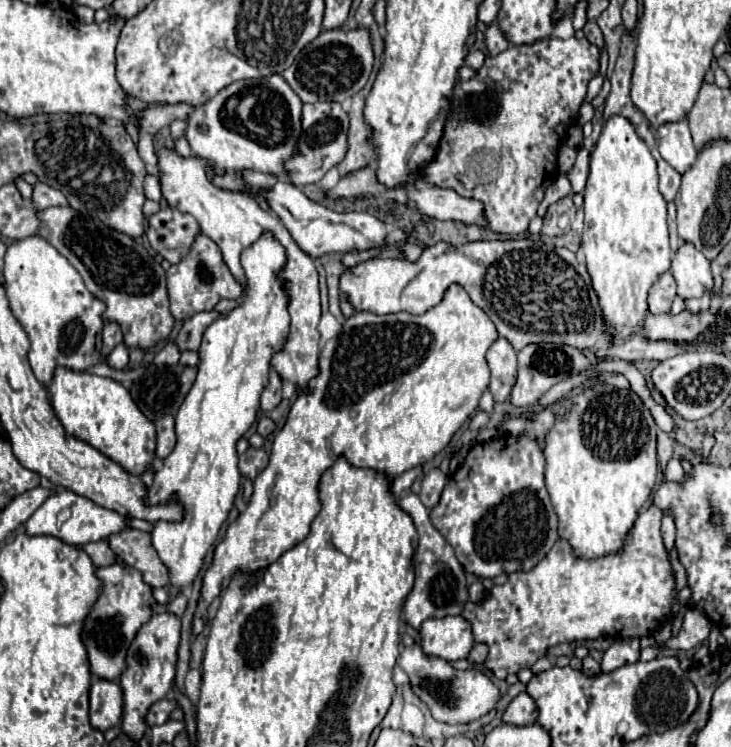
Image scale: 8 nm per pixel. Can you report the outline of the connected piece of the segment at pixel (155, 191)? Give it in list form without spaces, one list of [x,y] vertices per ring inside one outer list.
[[[147,175],[144,181],[144,192],[147,199],[159,201],[159,199],[161,199],[161,191],[159,191],[159,177],[155,177],[155,175]]]

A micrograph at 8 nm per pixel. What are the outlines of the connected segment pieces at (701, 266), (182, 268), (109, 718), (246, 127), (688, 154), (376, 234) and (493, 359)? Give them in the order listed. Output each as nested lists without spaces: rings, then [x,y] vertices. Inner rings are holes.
[[[683,243],[679,247],[673,257],[671,271],[677,281],[677,295],[681,299],[703,297],[705,293],[713,291],[713,275],[709,261],[691,243]]]
[[[199,233],[195,237],[195,243],[191,245],[191,251],[179,263],[171,265],[165,275],[167,275],[169,309],[171,309],[171,315],[175,317],[176,323],[165,347],[156,354],[153,362],[156,365],[176,365],[181,353],[174,339],[177,337],[183,321],[189,319],[191,315],[199,313],[199,311],[211,311],[221,299],[239,299],[243,295],[243,287],[231,275],[229,267],[225,265],[223,257],[221,257],[219,247],[209,237],[205,237],[203,233]]]
[[[93,679],[89,689],[91,725],[99,731],[107,731],[121,723],[121,715],[123,715],[123,691],[119,683]]]
[[[281,75],[237,81],[191,113],[191,129],[187,129],[185,137],[195,155],[209,159],[223,171],[251,169],[287,177],[283,163],[297,155],[301,107],[301,99]]]
[[[677,121],[677,123],[667,123],[661,125],[655,131],[657,139],[657,149],[661,157],[679,173],[683,175],[697,159],[697,151],[691,141],[691,133],[687,127],[687,121]]]
[[[287,181],[275,183],[275,187],[261,189],[259,195],[267,199],[269,209],[281,219],[287,227],[295,243],[309,255],[309,257],[323,257],[323,255],[337,255],[337,253],[355,253],[385,247],[387,243],[387,227],[381,219],[373,217],[371,213],[337,213],[327,209],[321,203],[311,201],[299,187]]]
[[[499,337],[487,351],[487,363],[491,369],[489,391],[493,399],[499,403],[507,401],[517,379],[517,351],[507,339]]]

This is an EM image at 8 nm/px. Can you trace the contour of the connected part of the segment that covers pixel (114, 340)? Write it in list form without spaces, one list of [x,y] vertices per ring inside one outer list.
[[[105,323],[105,329],[103,329],[103,349],[101,349],[101,359],[105,361],[107,355],[113,351],[115,345],[119,345],[123,341],[123,335],[121,335],[121,329],[117,323]]]

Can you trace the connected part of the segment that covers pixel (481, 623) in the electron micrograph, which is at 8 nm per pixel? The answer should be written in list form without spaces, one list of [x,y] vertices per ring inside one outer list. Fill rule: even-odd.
[[[655,505],[641,511],[633,531],[629,533],[623,549],[599,559],[575,559],[571,545],[565,539],[559,539],[555,547],[531,569],[517,571],[509,575],[505,585],[495,585],[491,589],[491,599],[485,603],[467,603],[463,617],[471,621],[473,635],[477,643],[489,645],[489,655],[485,667],[491,669],[499,679],[505,679],[509,673],[519,673],[525,667],[531,667],[539,657],[547,653],[547,647],[555,647],[561,641],[585,641],[599,637],[645,637],[655,633],[671,613],[671,607],[677,599],[675,575],[669,565],[669,555],[661,537],[661,515],[663,511]]]

